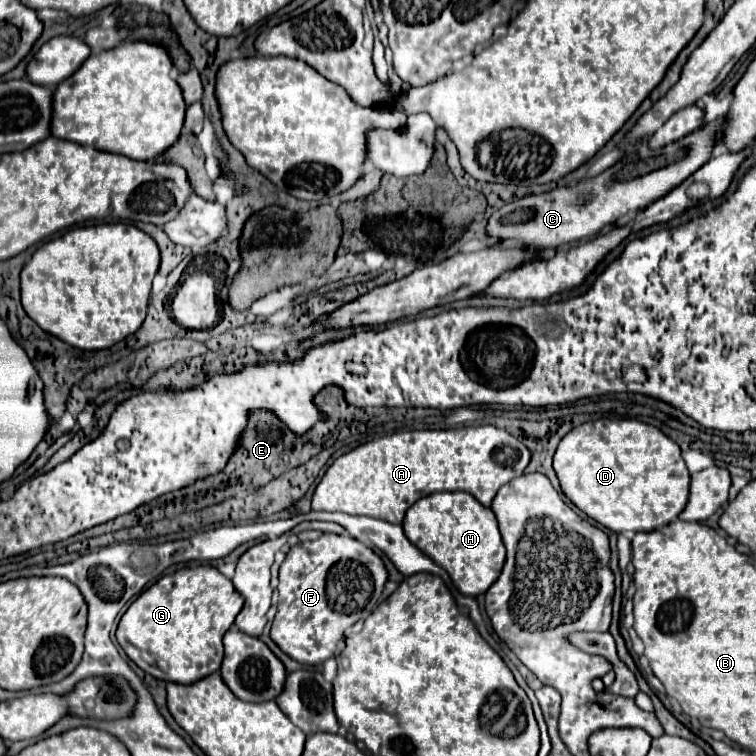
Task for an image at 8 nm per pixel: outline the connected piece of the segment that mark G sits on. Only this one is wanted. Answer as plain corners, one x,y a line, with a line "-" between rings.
211,565
183,567
173,575
163,575
131,603
117,627
117,641
127,657
149,675
173,683
195,683
197,679
219,671
223,659
223,635
229,631
241,609
243,597
221,571

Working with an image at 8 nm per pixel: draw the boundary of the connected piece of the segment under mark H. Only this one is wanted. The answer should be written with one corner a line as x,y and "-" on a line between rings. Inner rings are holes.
441,491
411,505
403,519
407,539
441,565
463,595
485,593
499,577
505,563
505,545
495,513
465,491

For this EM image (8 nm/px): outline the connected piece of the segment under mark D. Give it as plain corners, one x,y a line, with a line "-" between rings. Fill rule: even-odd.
603,417
571,429
555,451
553,469
559,477
563,493
585,515
617,533
653,531
663,527
677,519
689,499
689,471
679,445
665,437
657,427
629,417

